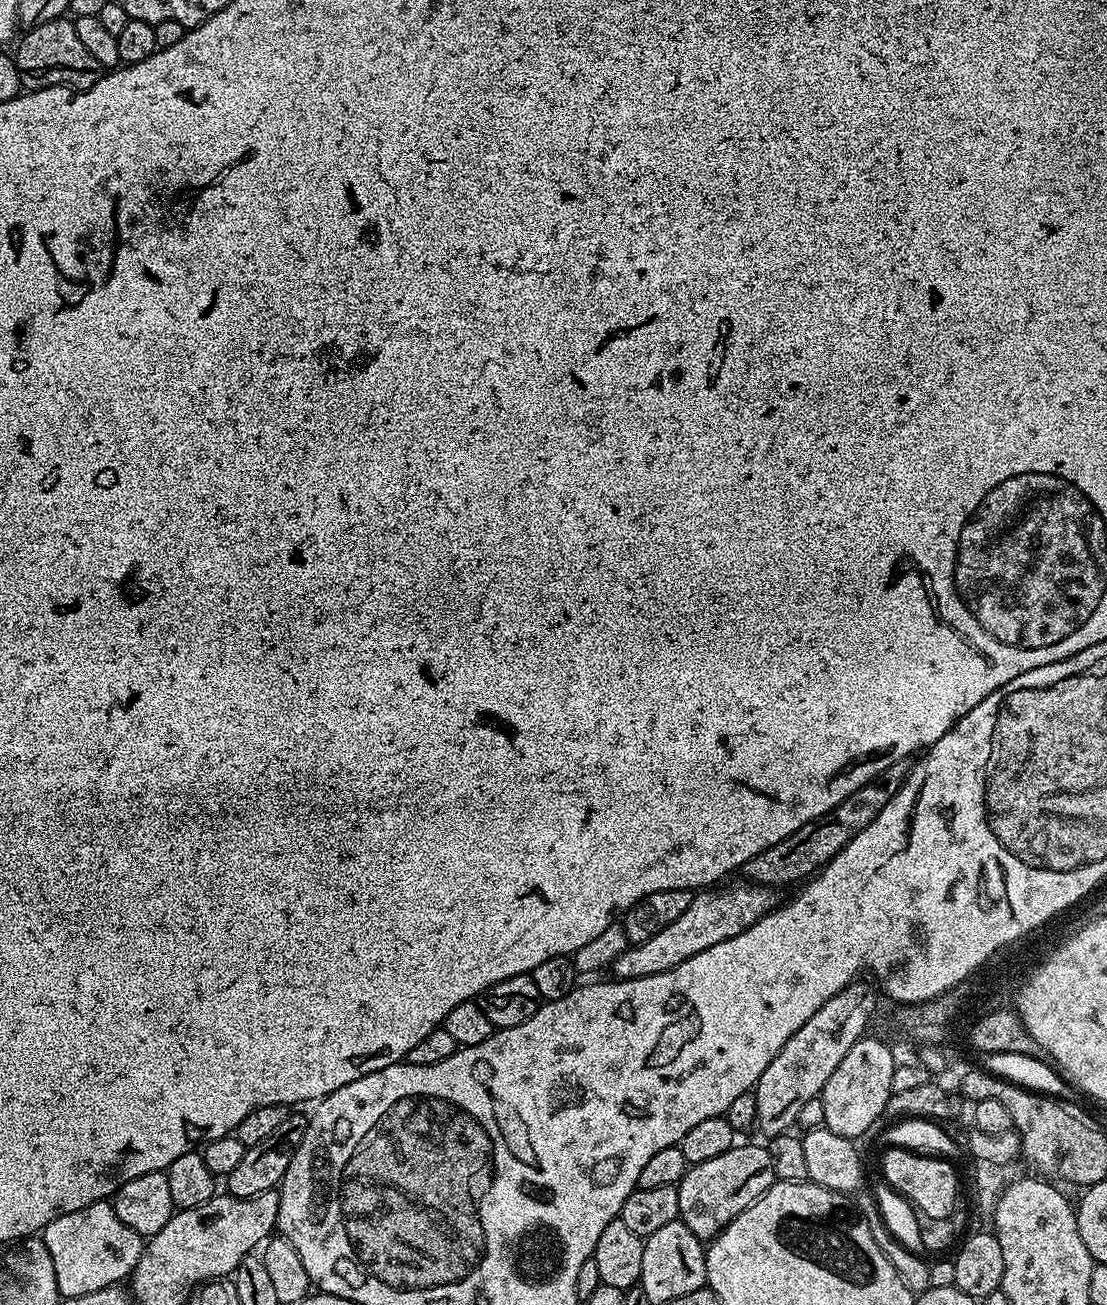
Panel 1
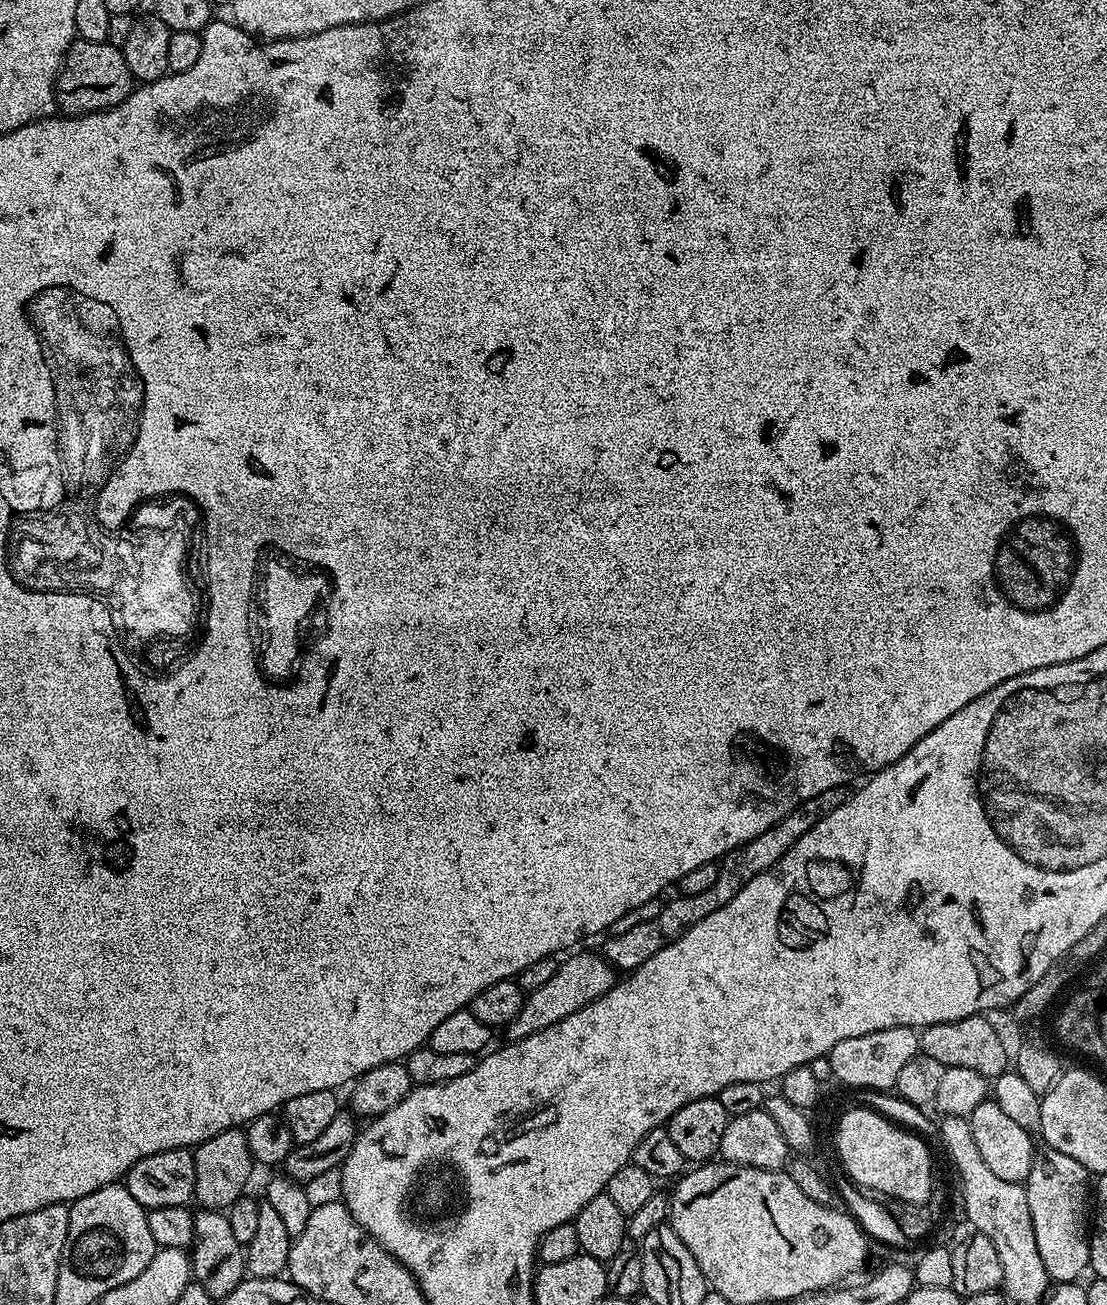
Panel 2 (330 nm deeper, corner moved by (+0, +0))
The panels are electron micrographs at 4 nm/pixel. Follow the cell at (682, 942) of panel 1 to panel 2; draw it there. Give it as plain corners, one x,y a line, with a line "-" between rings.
576,950
565,955
563,957
565,960
561,959
557,963
554,978
548,979
543,984
542,990
534,990
525,995
522,1010
518,1010
516,1017
506,1025
509,1041
521,1040
530,1034
538,1034
538,1030
546,1030
550,1026
554,1026
554,1022
562,1022
562,1018
570,1018
570,1014
582,1010
582,1006
602,998
616,985
617,969
613,968
603,955
596,953
595,956
592,952
580,951

